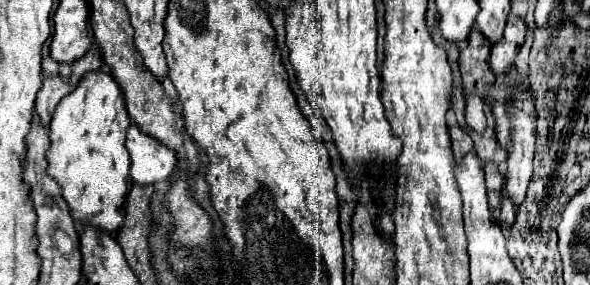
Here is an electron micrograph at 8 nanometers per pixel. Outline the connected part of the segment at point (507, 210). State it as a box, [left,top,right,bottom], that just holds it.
[498,188,514,224]

